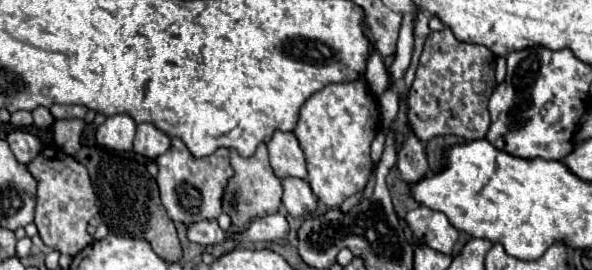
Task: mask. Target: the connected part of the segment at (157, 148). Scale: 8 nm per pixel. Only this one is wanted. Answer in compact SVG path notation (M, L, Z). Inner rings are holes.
M139 123L137 125L137 135L135 135L135 151L149 157L157 159L161 153L165 153L171 145L171 139L153 123Z

